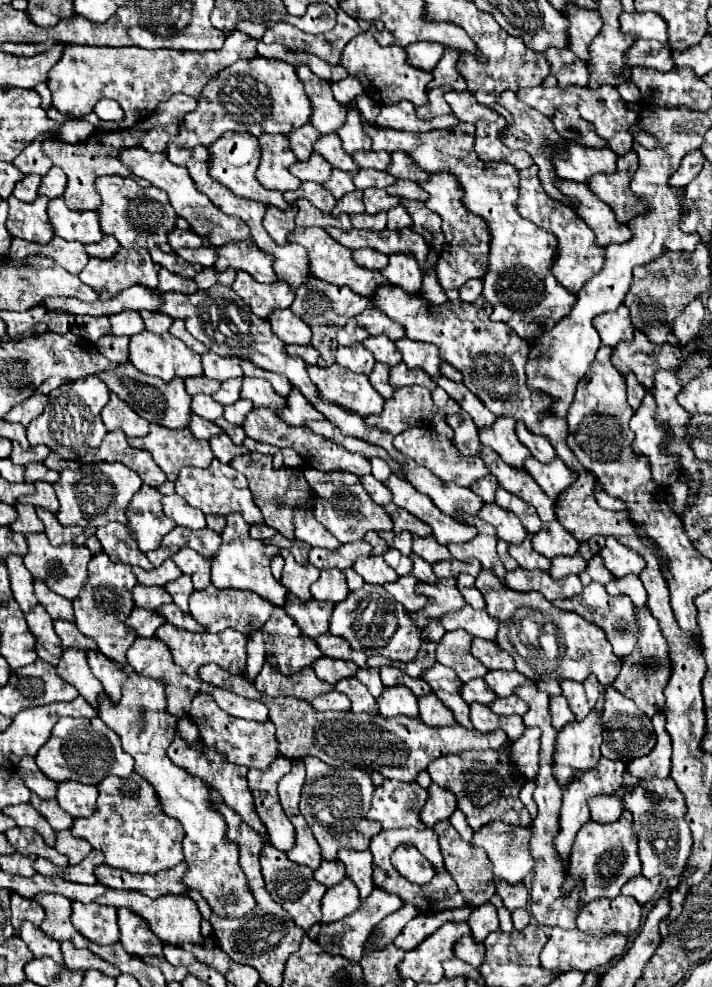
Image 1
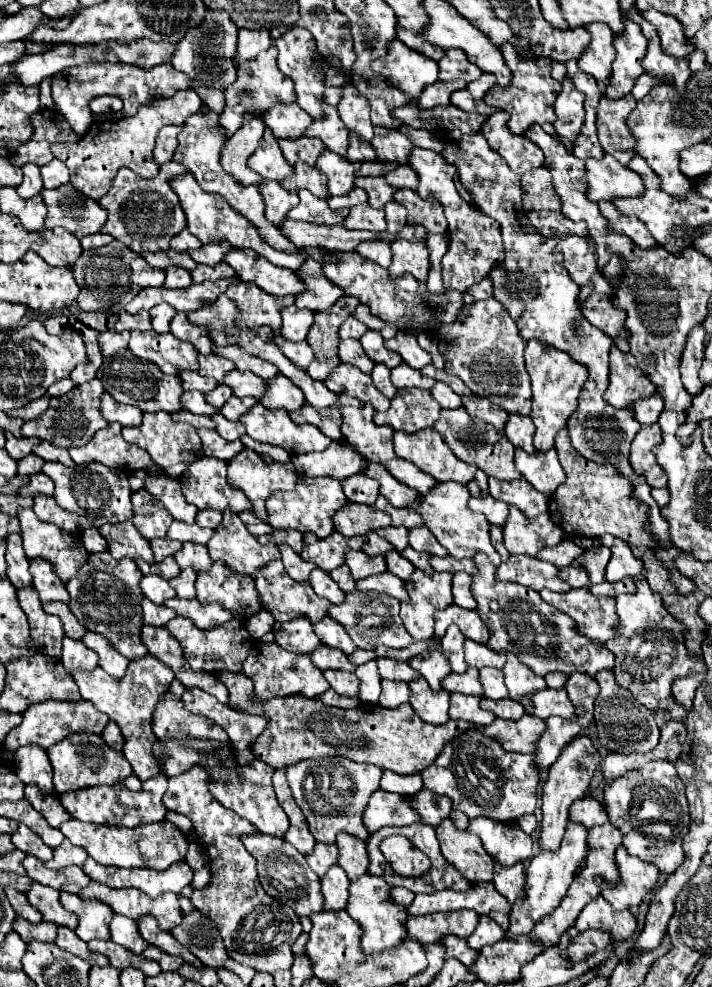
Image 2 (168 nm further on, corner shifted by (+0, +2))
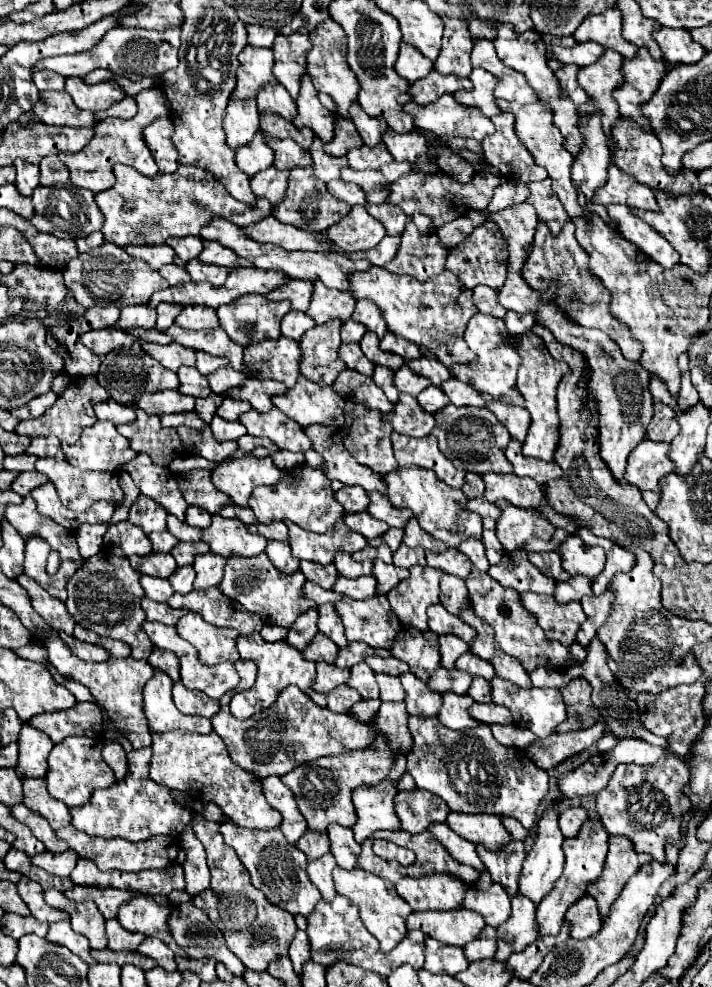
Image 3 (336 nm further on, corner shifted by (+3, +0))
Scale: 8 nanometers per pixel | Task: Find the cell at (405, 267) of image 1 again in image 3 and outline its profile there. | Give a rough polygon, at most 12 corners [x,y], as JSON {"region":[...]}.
{"region":[[410,217],[384,269],[424,281],[446,269],[450,247],[432,221]]}

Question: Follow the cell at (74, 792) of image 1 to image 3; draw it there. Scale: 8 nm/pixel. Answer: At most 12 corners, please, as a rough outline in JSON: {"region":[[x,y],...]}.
{"region":[[152,747],[130,775],[72,807],[86,835],[180,835],[192,811],[148,779]]}

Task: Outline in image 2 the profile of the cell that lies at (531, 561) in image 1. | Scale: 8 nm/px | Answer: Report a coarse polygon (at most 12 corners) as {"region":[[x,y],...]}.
{"region":[[509,507],[503,527],[511,555],[535,557],[561,541],[549,515],[527,521]]}

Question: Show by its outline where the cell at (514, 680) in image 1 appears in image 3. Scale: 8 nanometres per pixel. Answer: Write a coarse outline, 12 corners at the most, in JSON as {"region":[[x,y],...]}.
{"region":[[472,679],[468,695],[476,703],[490,703],[488,681]]}

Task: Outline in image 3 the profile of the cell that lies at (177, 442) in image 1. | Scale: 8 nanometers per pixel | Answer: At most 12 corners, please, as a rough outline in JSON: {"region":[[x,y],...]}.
{"region":[[136,409],[118,425],[136,453],[168,467],[182,455],[176,431]]}

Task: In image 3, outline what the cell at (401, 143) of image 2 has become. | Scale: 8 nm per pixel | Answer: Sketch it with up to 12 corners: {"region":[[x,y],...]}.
{"region":[[358,103],[348,109],[368,147],[382,141],[384,119],[366,115]]}

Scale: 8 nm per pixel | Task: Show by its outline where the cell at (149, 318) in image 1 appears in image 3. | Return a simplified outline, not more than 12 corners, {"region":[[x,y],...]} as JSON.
{"region":[[158,303],[156,327],[168,329],[182,311],[178,303]]}

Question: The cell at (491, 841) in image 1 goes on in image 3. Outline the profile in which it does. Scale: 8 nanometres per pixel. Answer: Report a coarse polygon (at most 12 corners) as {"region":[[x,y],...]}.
{"region":[[450,811],[446,825],[490,851],[510,839],[498,815]]}

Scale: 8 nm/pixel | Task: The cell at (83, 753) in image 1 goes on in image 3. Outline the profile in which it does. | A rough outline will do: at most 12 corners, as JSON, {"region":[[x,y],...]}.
{"region":[[68,737],[54,745],[50,795],[68,807],[116,783],[102,739]]}

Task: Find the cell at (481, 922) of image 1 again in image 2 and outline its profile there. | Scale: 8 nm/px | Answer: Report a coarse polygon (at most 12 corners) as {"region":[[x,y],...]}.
{"region":[[481,915],[475,931],[467,937],[479,951],[505,935],[491,917]]}

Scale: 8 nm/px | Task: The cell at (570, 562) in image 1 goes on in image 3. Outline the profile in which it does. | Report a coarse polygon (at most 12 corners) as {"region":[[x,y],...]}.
{"region":[[584,575],[558,583],[558,603],[580,601],[592,595],[592,581]]}

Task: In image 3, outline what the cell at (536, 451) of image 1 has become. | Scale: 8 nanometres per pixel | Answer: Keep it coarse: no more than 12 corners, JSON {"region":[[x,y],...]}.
{"region":[[490,401],[486,407],[524,443],[530,415],[524,407]]}

